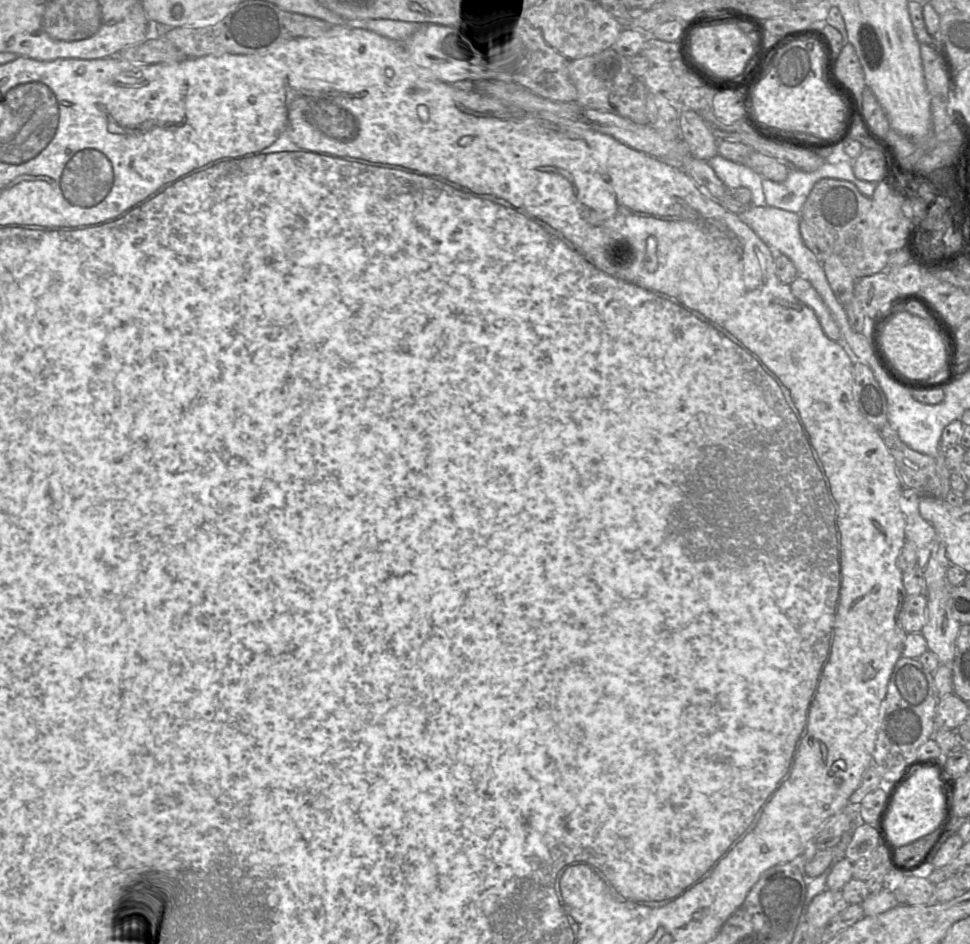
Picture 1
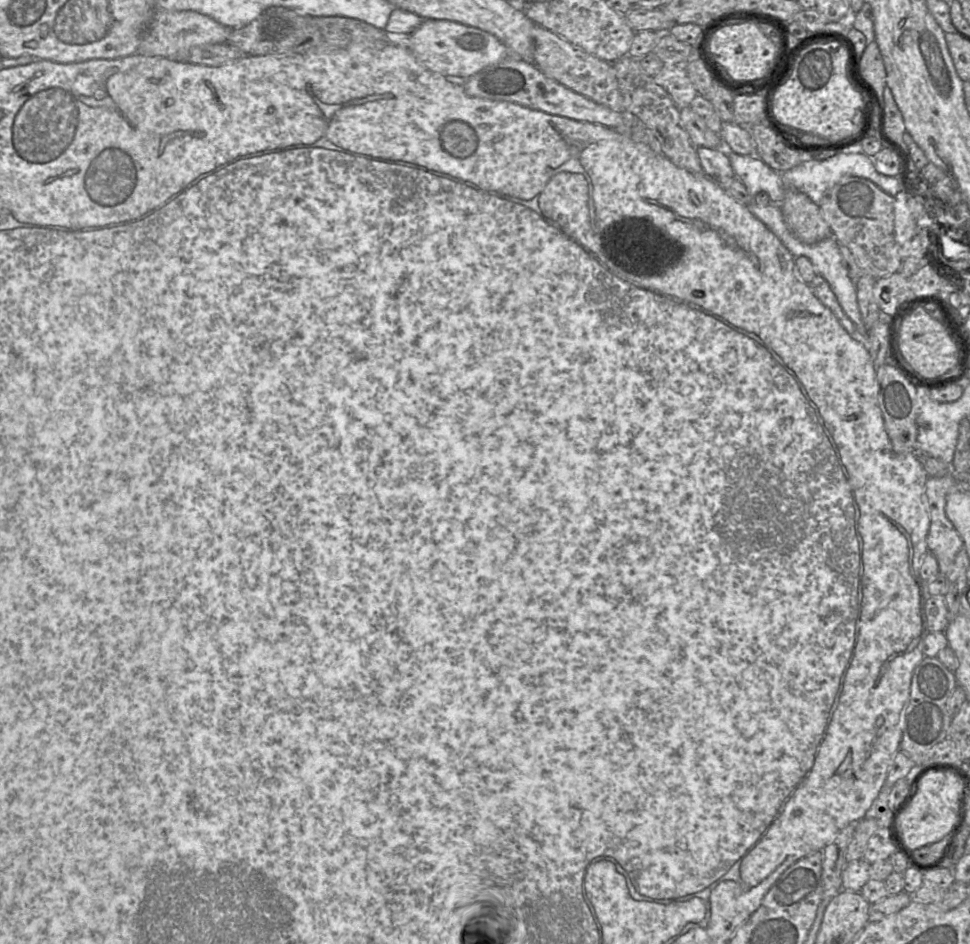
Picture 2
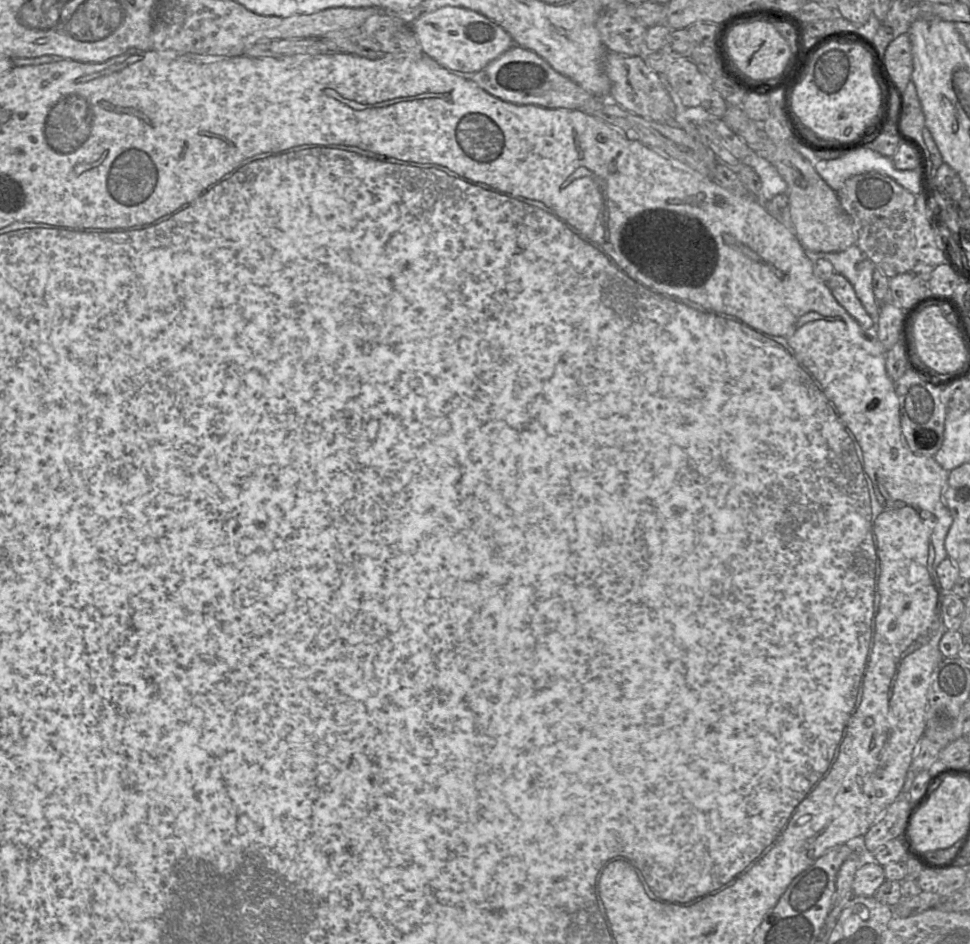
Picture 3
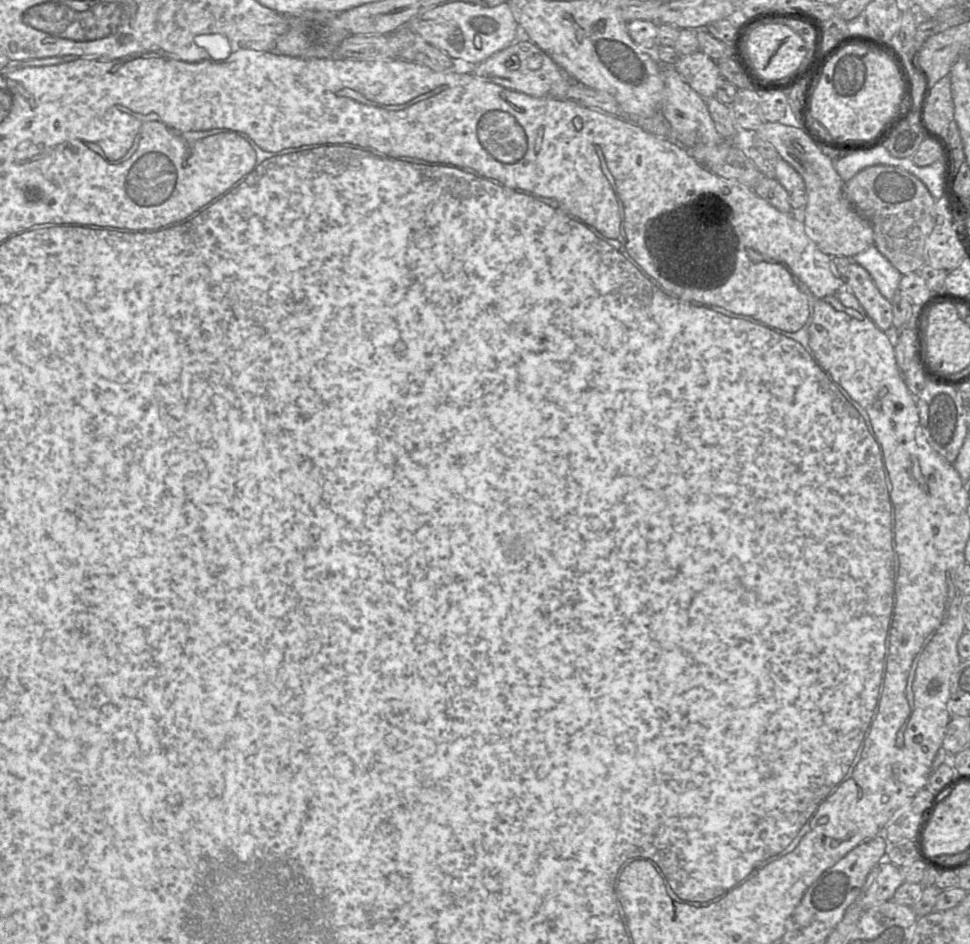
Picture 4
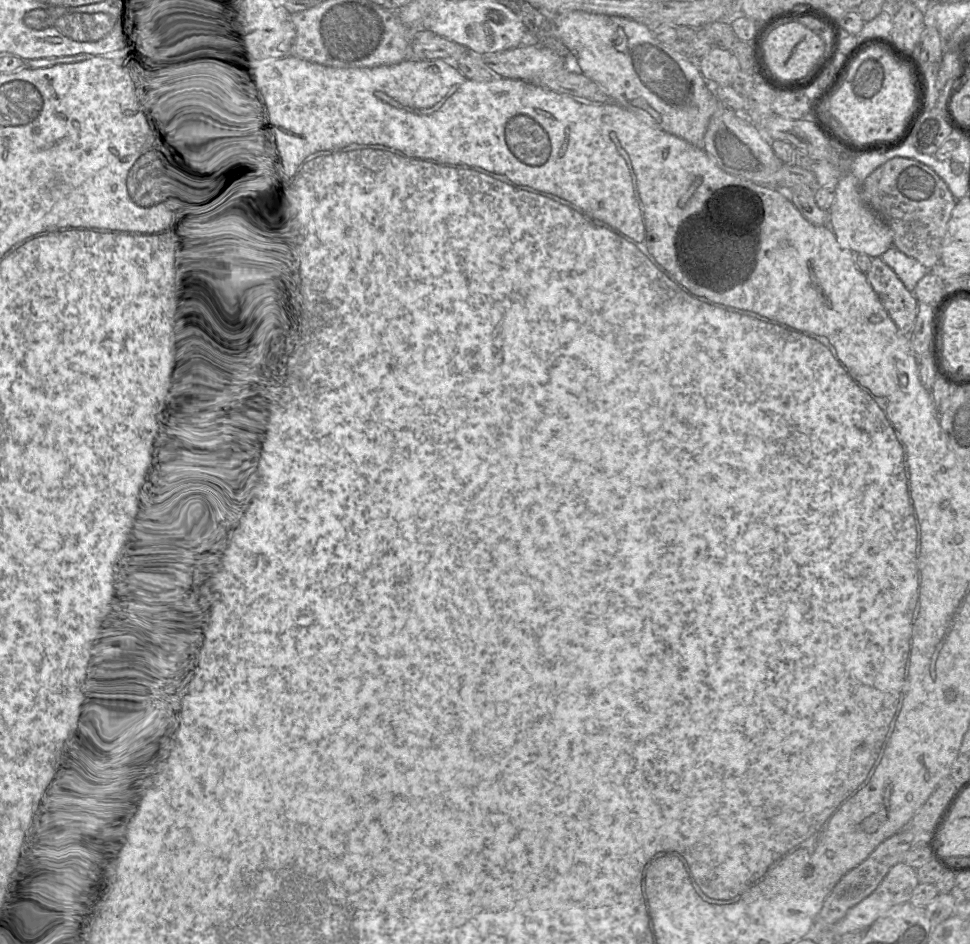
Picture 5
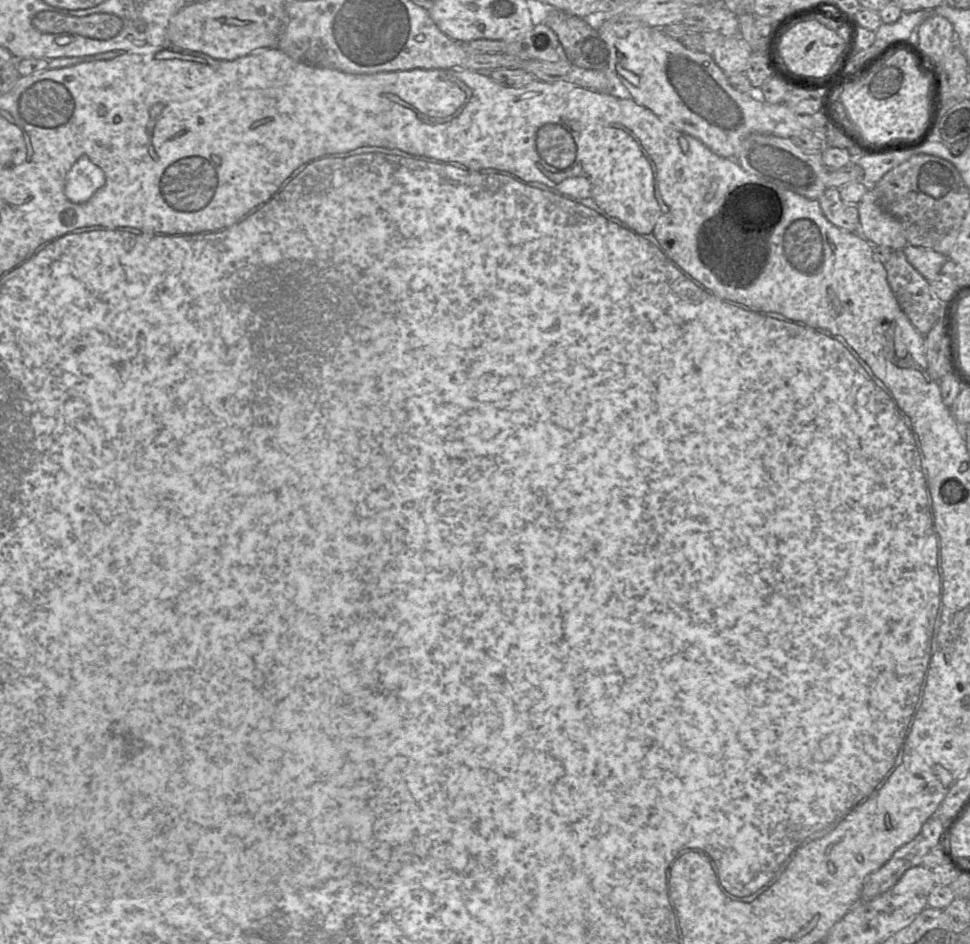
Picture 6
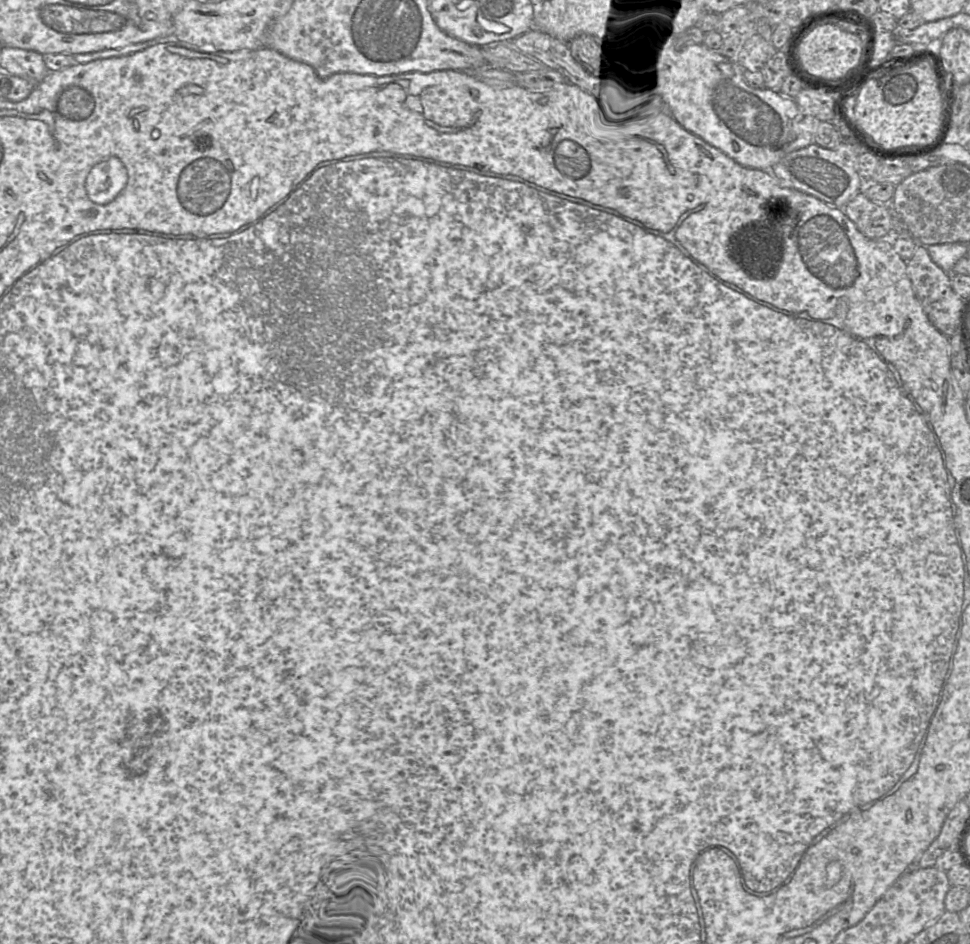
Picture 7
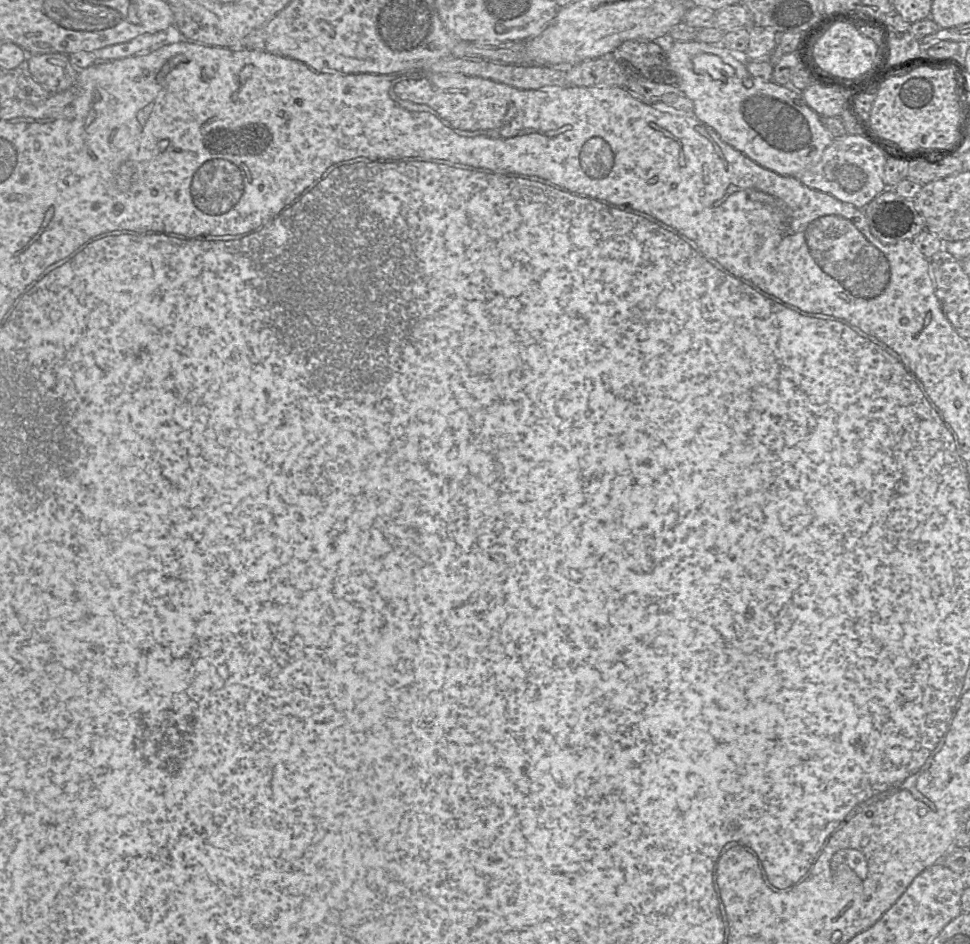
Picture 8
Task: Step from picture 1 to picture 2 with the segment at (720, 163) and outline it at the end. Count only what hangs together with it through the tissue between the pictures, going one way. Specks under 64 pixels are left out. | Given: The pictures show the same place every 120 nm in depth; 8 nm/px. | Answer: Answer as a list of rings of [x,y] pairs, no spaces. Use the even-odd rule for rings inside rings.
[[[729,152],[734,175],[746,186],[749,195],[766,193],[772,202],[780,204],[784,198],[784,187],[780,173],[771,169],[759,157],[744,156]]]

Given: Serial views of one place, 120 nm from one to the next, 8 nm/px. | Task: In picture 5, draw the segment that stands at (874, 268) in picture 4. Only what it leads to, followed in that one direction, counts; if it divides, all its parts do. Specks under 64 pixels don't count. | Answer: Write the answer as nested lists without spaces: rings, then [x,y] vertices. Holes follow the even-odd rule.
[[[894,246],[882,254],[880,258],[896,273],[910,291],[929,273],[929,270],[920,262],[905,255]]]

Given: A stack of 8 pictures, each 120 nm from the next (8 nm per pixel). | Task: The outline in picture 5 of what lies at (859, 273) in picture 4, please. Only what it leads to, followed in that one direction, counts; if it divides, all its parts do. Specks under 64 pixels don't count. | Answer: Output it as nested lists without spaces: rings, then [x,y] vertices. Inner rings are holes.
[[[872,258],[871,266],[866,272],[866,276],[899,331],[904,335],[909,335],[914,327],[918,312],[918,301],[912,291],[905,287],[896,273],[881,258]]]

